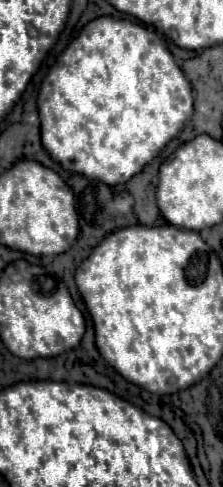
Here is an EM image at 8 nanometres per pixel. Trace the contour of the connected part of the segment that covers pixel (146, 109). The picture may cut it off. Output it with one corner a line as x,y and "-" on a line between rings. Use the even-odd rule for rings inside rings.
101,16
91,20
57,58
41,84
37,108
41,118
41,142
55,162
69,172
117,186
139,174
143,166
149,164
159,150
183,130
185,122
193,114
193,90
181,68
175,64
171,52
153,30
129,20
-
67,52
75,52
77,60
85,56
85,60
79,60
77,66
67,66
63,62
65,58
69,60
69,56
65,56

